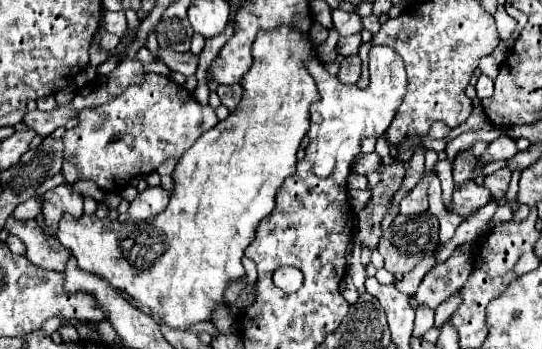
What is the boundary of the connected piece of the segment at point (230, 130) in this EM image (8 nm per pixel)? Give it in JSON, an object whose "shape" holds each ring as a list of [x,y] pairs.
{"shape":[[[288,25],[288,27],[274,27],[270,31],[258,31],[254,43],[252,43],[252,67],[250,71],[242,77],[240,85],[242,85],[242,99],[238,103],[238,107],[234,111],[230,111],[230,115],[220,121],[216,127],[212,127],[210,131],[206,131],[206,135],[202,135],[202,139],[198,139],[198,143],[194,143],[188,151],[182,153],[182,159],[178,161],[174,173],[172,173],[172,179],[174,179],[174,189],[172,189],[172,195],[170,195],[170,203],[168,207],[158,213],[156,217],[148,219],[148,221],[110,221],[108,217],[106,219],[98,219],[96,215],[82,215],[82,217],[72,217],[72,215],[64,215],[58,223],[58,231],[56,231],[56,239],[68,247],[72,251],[72,255],[78,259],[78,267],[84,269],[84,271],[90,271],[90,273],[96,273],[96,275],[102,275],[104,279],[110,281],[110,285],[114,289],[120,289],[120,291],[126,291],[132,299],[136,299],[138,303],[146,305],[152,309],[152,313],[158,313],[162,317],[164,323],[168,323],[170,327],[174,329],[180,329],[180,331],[186,331],[192,323],[198,323],[198,321],[208,321],[214,307],[222,305],[224,303],[224,289],[228,285],[228,281],[232,279],[238,279],[244,275],[244,267],[242,267],[242,257],[244,257],[244,251],[246,247],[252,243],[254,239],[254,233],[256,233],[256,227],[258,223],[268,217],[274,209],[274,197],[276,197],[276,191],[278,187],[284,183],[286,177],[294,175],[296,171],[296,151],[300,147],[300,141],[302,137],[306,135],[308,131],[308,125],[310,125],[310,105],[314,101],[320,99],[318,95],[318,89],[316,89],[316,83],[312,79],[312,75],[308,73],[306,69],[306,61],[310,59],[316,59],[316,45],[310,41],[308,35],[304,35],[300,29],[296,29],[294,25]]]}

